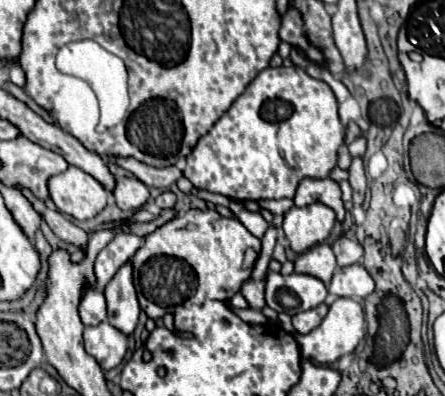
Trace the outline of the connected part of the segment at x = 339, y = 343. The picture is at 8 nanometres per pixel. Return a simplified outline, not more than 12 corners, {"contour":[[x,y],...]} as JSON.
{"contour":[[337,298],[315,330],[295,336],[301,356],[333,364],[365,338],[365,314]]}

